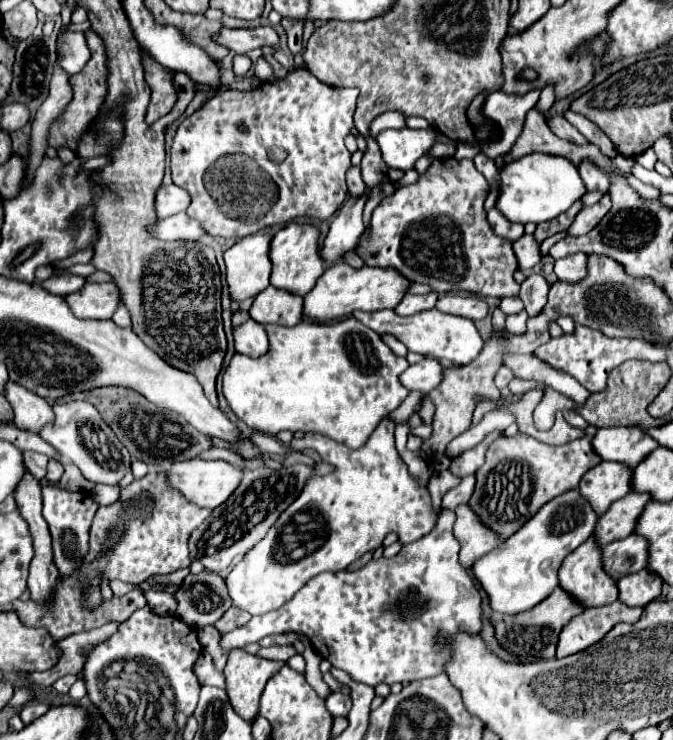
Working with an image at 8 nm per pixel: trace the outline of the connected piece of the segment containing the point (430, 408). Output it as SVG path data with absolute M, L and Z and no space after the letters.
M425 396L425 398L423 398L423 406L421 406L421 410L419 410L421 422L423 422L423 424L427 424L427 426L431 426L433 412L435 412L435 406L433 406L433 402L431 402L431 400Z

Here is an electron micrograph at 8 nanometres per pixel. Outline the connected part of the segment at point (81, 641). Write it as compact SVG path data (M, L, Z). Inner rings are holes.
M109 622L101 628L85 630L79 634L71 634L65 640L59 640L57 648L63 652L61 660L51 670L39 672L39 674L29 674L25 678L39 686L51 686L61 676L79 674L85 666L85 658L89 656L89 650L93 650L93 646L105 642L113 632L117 632L117 628L119 628L119 622Z

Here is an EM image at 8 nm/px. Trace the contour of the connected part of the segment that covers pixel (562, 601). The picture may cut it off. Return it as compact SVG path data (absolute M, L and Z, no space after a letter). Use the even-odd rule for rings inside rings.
M557 588L549 598L545 598L535 608L513 616L513 624L511 624L509 614L499 614L499 612L493 612L491 620L495 626L497 640L505 650L509 650L513 656L517 656L521 660L539 660L539 658L555 658L555 646L557 646L559 632L573 616L581 614L583 610L585 610L585 606L581 606L575 598L569 598L569 594L565 594L565 590Z

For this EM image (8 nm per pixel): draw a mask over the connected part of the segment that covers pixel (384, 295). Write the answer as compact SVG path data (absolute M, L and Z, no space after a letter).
M345 262L331 264L323 276L317 280L315 288L305 296L305 316L315 322L331 322L347 318L355 310L377 312L383 308L395 308L397 302L407 294L411 282L397 270L391 268L371 268L363 266L359 270L351 268Z

